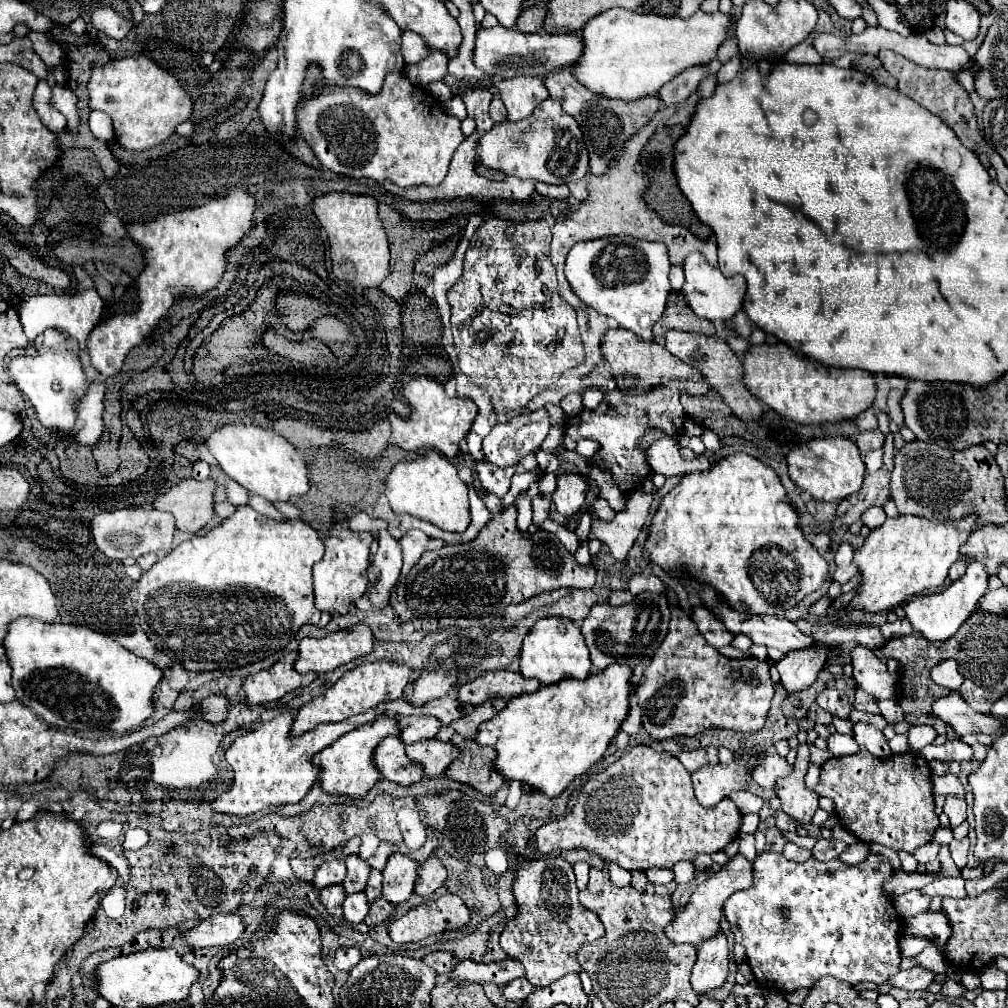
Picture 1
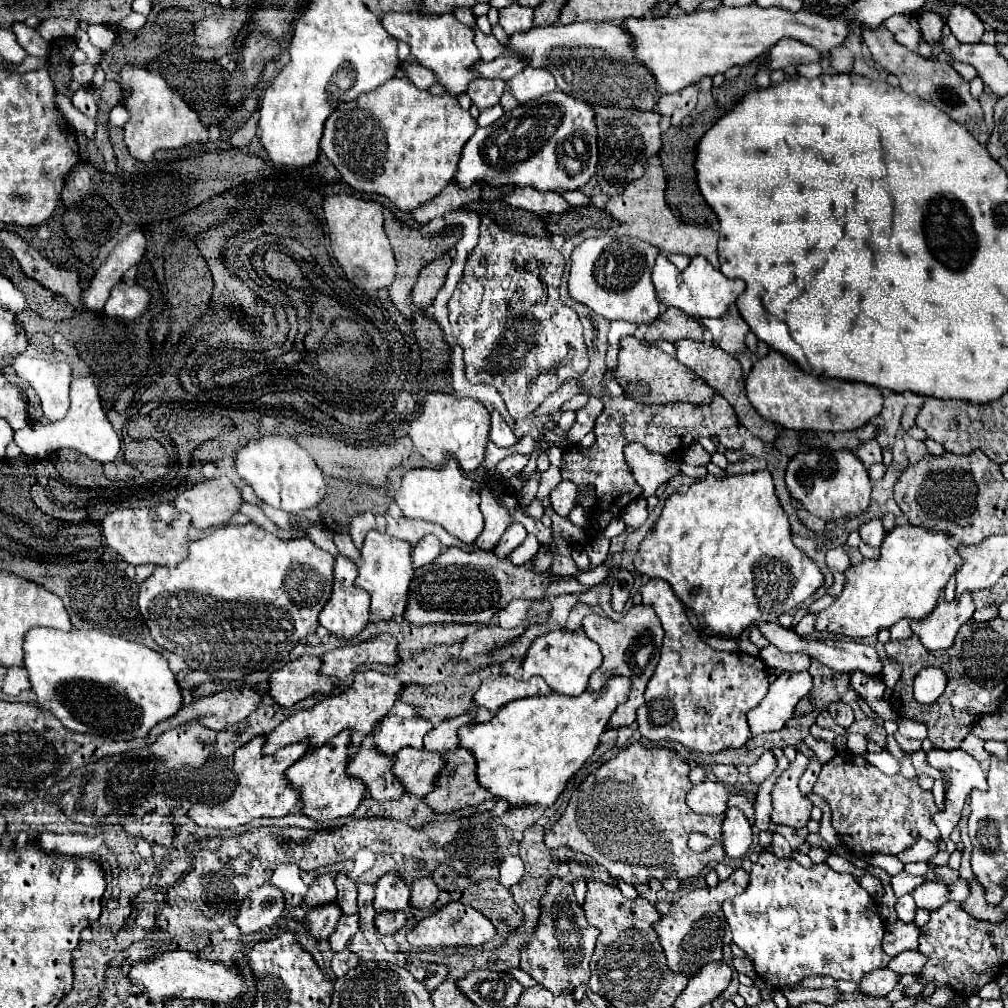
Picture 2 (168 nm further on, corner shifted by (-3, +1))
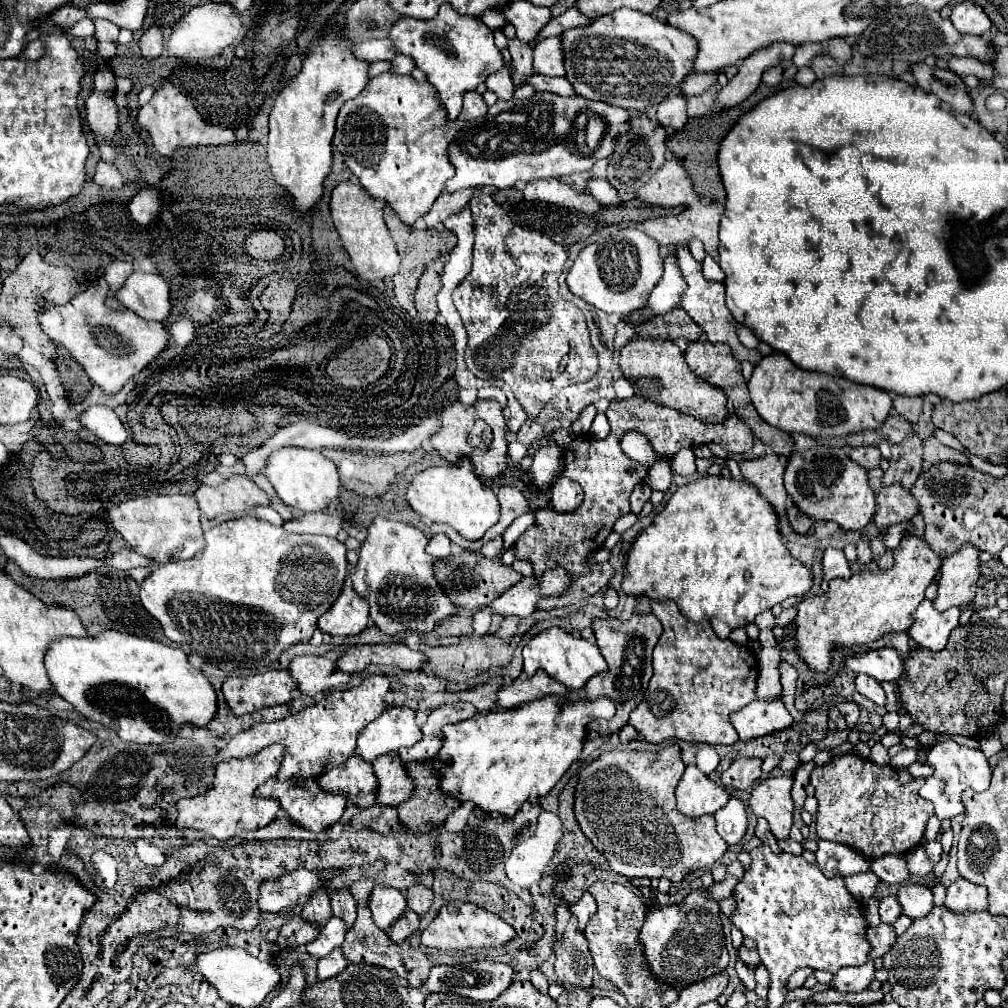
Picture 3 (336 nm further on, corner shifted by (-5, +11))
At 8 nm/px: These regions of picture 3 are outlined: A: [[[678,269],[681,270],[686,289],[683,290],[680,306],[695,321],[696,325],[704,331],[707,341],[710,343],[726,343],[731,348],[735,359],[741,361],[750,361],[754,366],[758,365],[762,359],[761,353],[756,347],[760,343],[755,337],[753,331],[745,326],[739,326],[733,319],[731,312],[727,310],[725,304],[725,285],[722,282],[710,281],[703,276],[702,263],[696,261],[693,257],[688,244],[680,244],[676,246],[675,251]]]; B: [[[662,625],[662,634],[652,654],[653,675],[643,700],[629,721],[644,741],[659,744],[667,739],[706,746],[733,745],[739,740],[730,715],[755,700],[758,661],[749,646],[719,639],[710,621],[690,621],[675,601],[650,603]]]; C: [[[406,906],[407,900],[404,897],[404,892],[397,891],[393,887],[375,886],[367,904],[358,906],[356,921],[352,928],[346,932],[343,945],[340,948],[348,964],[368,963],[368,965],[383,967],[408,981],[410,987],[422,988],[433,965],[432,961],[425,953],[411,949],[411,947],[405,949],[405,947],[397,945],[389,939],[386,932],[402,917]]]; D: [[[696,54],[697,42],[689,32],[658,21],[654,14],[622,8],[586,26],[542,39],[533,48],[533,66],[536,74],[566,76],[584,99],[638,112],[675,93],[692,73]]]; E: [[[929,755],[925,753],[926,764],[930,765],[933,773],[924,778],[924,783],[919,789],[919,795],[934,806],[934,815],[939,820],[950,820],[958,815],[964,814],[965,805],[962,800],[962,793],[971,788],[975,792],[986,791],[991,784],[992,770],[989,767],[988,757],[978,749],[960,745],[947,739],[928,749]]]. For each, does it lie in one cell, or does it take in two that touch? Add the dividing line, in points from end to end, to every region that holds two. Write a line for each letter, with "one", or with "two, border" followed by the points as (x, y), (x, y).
A: two, border (736, 324), (735, 333), (738, 340), (748, 348), (755, 348)
B: one
C: two, border (366, 904), (372, 920), (385, 931)
D: two, border (562, 35), (563, 66), (566, 75)
E: one

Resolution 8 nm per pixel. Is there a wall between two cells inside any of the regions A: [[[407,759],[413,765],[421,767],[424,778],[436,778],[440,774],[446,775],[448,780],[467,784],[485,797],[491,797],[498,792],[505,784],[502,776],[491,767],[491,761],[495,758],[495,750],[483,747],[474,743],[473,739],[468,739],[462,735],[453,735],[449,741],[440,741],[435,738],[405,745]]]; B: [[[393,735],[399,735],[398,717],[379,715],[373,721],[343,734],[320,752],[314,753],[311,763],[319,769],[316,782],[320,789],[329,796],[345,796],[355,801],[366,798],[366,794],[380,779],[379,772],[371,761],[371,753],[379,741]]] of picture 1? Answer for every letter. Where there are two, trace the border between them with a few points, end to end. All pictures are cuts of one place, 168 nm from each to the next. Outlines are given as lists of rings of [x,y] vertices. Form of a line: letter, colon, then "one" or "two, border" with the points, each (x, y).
A: two, border (449, 740), (458, 752), (447, 766), (445, 772)
B: one

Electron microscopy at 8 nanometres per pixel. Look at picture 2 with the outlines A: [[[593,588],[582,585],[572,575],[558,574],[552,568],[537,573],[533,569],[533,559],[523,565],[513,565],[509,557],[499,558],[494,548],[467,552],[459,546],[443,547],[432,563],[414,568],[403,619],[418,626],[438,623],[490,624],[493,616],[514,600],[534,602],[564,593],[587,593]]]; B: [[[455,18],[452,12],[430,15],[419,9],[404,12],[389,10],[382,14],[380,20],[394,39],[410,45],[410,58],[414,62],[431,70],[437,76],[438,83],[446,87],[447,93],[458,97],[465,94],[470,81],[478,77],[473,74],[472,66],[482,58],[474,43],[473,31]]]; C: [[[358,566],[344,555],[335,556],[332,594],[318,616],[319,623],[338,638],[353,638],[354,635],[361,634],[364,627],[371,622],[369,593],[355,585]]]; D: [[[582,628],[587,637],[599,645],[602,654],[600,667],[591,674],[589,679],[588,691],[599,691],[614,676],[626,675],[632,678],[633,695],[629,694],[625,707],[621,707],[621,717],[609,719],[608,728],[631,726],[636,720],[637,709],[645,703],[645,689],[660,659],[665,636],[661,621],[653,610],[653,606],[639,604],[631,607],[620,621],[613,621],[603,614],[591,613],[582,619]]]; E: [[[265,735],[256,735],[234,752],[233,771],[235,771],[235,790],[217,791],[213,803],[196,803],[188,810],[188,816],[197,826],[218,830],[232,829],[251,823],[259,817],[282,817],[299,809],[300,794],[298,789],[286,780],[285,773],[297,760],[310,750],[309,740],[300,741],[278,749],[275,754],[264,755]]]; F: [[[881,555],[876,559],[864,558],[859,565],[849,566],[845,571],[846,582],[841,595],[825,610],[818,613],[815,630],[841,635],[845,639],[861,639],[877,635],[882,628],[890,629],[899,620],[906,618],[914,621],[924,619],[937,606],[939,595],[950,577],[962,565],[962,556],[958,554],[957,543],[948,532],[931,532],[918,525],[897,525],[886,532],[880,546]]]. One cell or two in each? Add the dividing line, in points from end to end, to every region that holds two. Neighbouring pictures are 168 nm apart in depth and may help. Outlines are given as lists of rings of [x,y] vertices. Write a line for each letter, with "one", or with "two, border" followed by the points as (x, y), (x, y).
A: one
B: one
C: one
D: one
E: one
F: one

